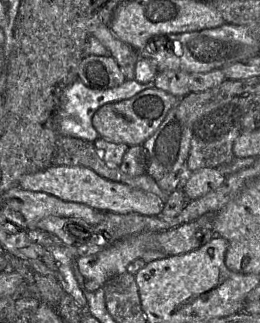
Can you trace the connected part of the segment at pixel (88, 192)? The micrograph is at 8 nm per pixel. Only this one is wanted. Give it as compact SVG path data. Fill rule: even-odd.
M50 166L36 173L23 175L17 187L27 191L43 192L63 201L81 203L102 212L119 215L136 213L159 216L163 207L162 202L155 195L105 179L93 170L82 166Z

